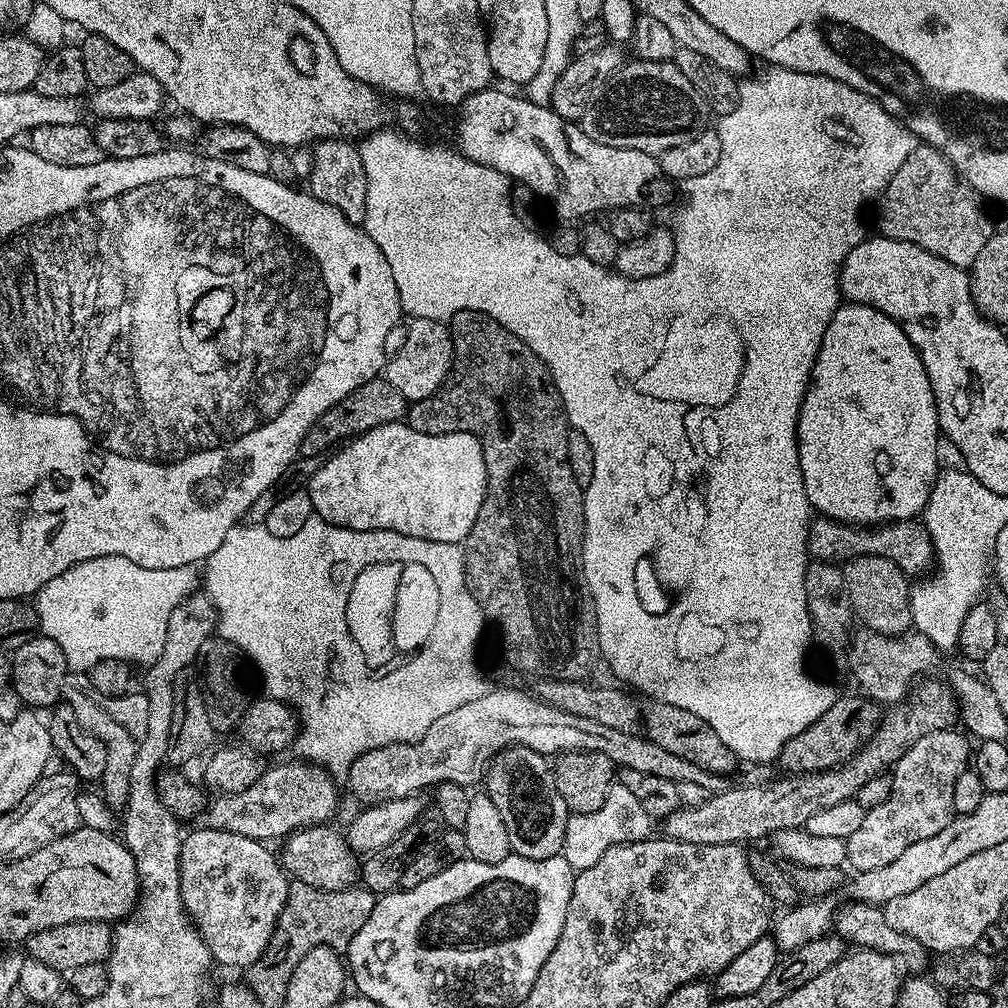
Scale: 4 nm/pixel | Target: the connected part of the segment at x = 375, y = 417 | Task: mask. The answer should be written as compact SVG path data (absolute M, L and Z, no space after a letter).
M377 378L370 382L362 382L362 386L358 386L358 390L346 394L346 398L342 398L342 402L330 406L330 410L326 410L326 414L322 414L318 418L318 422L314 422L314 426L310 426L310 430L306 430L306 438L302 438L300 456L319 457L320 452L327 453L329 450L335 449L341 442L347 442L354 436L360 436L378 426L403 421L407 417L404 415L407 414L408 408L410 408L410 401L402 394L398 394L398 390L394 390L394 386L390 386L388 380Z

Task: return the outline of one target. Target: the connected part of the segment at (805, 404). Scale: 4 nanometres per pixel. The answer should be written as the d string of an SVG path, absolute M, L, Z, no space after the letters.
M845 303L830 318L830 326L826 326L826 334L822 338L822 346L818 350L818 358L812 367L812 378L808 381L808 389L800 407L800 421L796 427L796 441L798 442L798 458L802 466L802 482L806 486L806 498L813 509L816 508L821 517L830 520L841 520L843 524L857 526L879 526L892 524L895 520L911 520L919 517L928 505L932 487L940 465L940 440L942 433L938 414L936 413L936 399L934 390L930 386L930 378L926 374L926 366L922 366L922 358L918 350L906 338L906 334L886 314L882 314L870 304Z

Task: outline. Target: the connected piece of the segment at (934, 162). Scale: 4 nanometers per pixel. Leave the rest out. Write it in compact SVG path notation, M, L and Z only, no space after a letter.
M923 142L917 143L910 158L890 178L878 197L879 204L879 235L914 242L914 246L922 246L922 250L930 250L930 254L938 254L938 258L965 270L971 269L994 231L992 216L984 209L984 197L957 174L944 153Z

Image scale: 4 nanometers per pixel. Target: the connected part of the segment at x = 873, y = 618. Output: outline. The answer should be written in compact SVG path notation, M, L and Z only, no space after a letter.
M859 556L843 565L843 570L853 617L865 629L884 636L901 636L913 627L910 580L890 558Z

